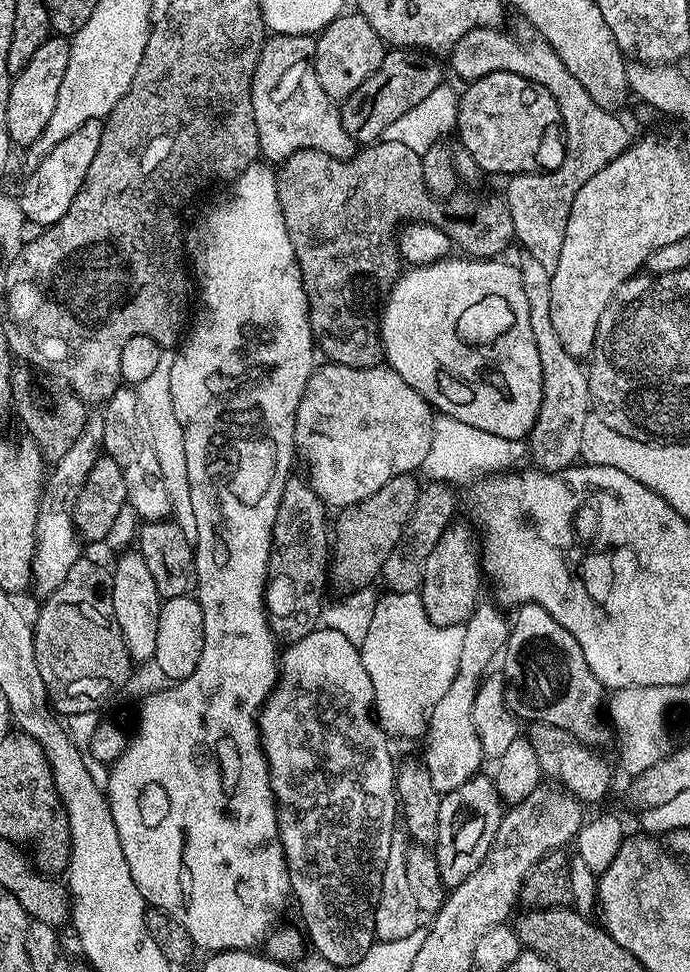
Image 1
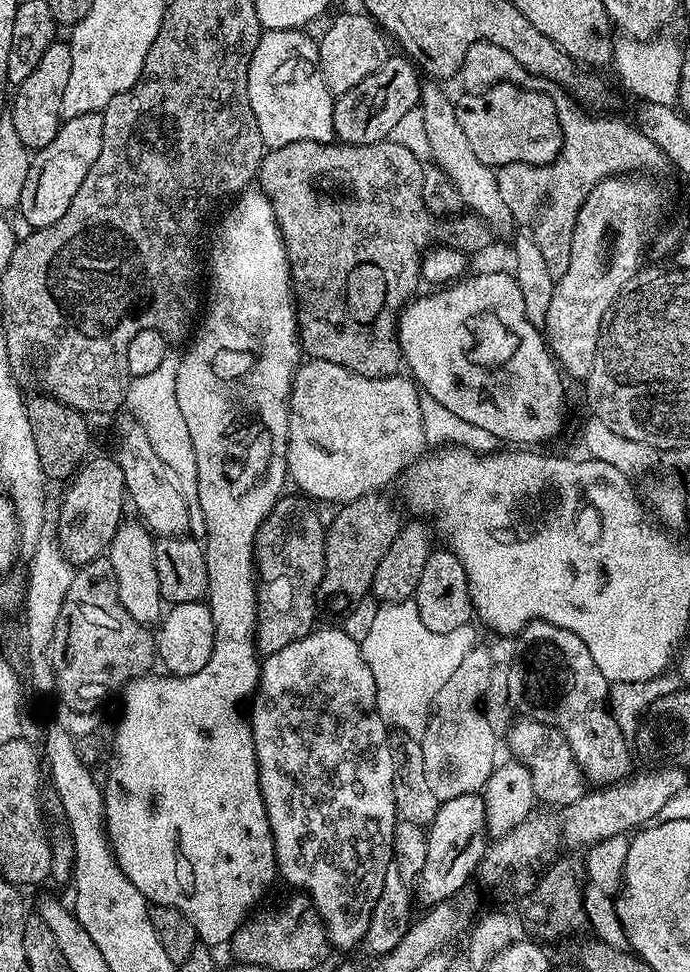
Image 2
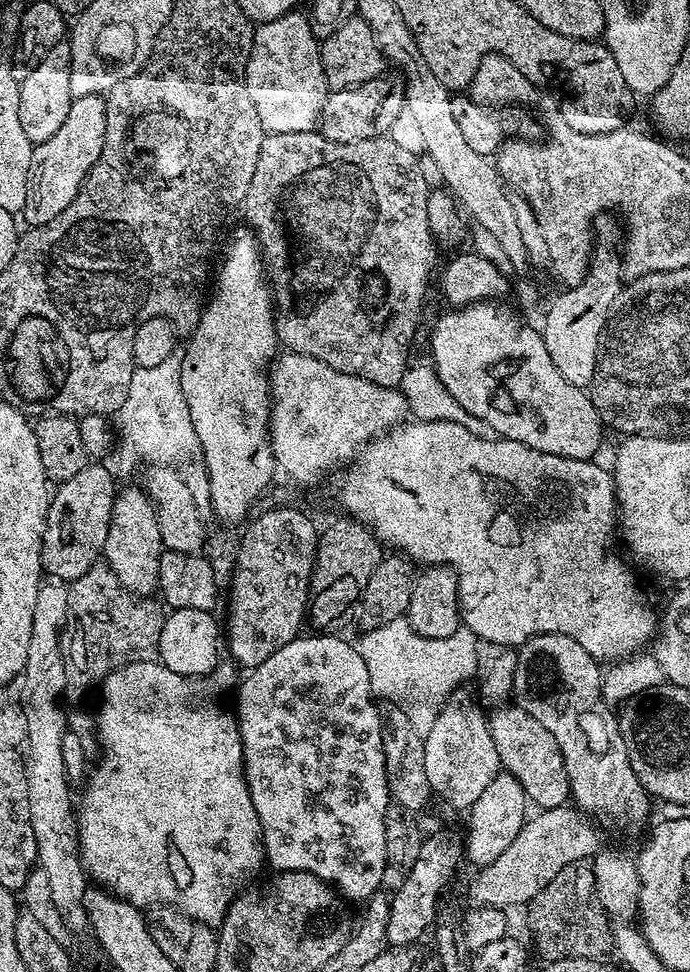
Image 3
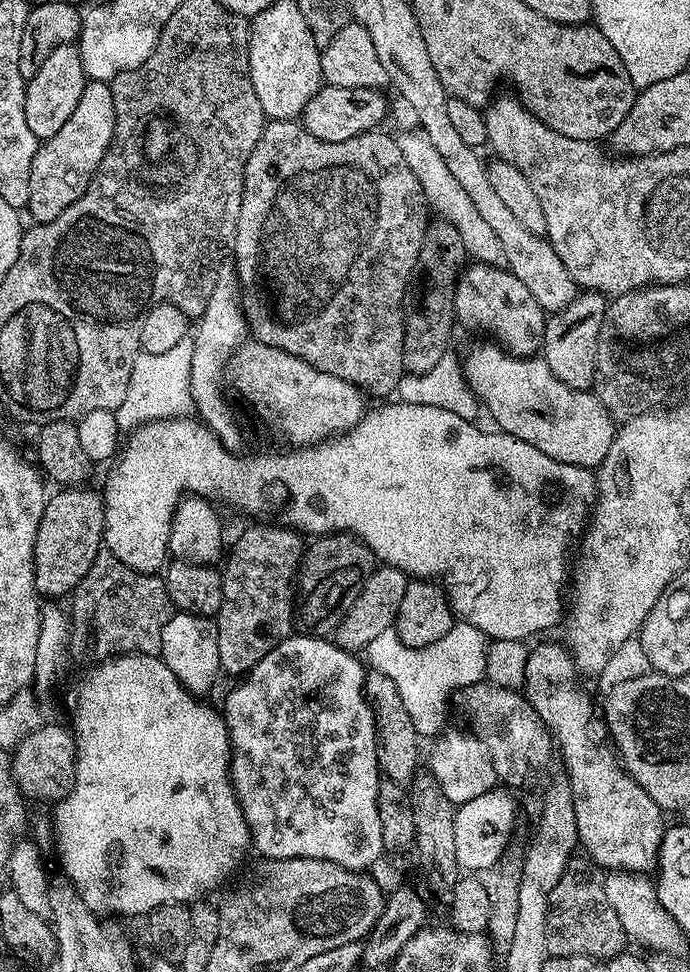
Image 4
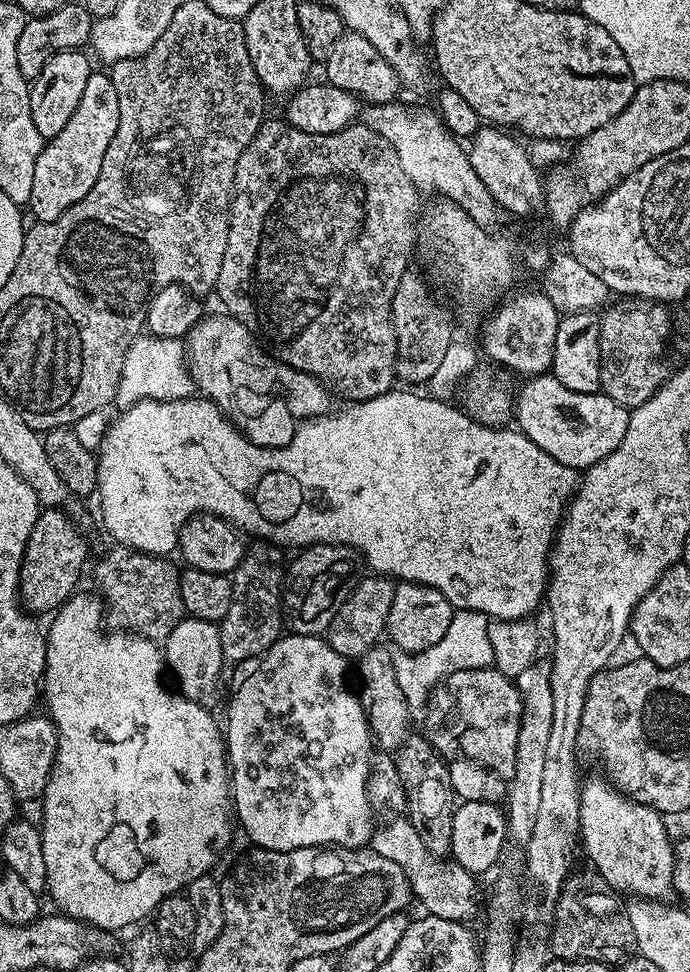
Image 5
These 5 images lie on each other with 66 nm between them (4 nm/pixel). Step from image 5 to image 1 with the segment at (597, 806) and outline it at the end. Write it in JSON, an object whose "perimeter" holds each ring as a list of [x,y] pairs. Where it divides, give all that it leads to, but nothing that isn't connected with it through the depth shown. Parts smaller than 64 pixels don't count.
{"perimeter":[[[523,604],[515,612],[517,612],[516,620],[514,616],[508,630],[508,646],[502,656],[502,661],[504,660],[504,673],[502,673],[502,676],[507,683],[505,699],[507,700],[509,710],[515,717],[524,722],[525,720],[530,720],[529,722],[535,722],[536,724],[561,727],[562,730],[568,731],[574,738],[580,740],[583,745],[595,746],[594,744],[606,743],[608,736],[610,740],[610,728],[606,723],[605,717],[602,715],[602,709],[606,704],[606,689],[603,684],[598,682],[598,678],[594,678],[594,674],[590,670],[586,658],[582,658],[582,646],[574,638],[574,634],[570,634],[570,630],[566,630],[566,626],[562,626],[550,613],[542,610],[542,606],[538,606],[537,604]]]}

